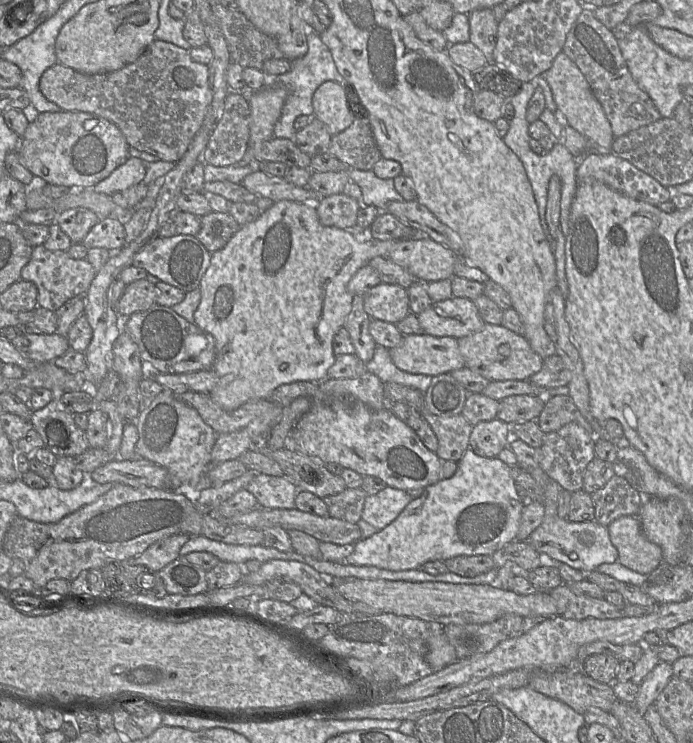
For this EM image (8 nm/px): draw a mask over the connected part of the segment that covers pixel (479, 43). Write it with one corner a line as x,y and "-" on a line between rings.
477,9
468,14
469,41
485,55
487,63
493,62
493,52
497,42
498,22
492,9

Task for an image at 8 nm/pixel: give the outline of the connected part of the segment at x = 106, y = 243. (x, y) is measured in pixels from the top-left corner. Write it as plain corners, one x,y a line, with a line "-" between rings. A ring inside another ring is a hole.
103,218
91,228
81,243
88,249
105,248
116,252
125,245
124,224
116,218

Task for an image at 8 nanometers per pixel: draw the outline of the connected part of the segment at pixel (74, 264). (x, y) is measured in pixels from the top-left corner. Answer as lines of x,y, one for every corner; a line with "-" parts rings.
38,245
33,247
29,262
21,270
21,279
36,285
39,307
56,311
71,298
85,295
95,274
86,258
73,259
67,251
50,251
43,245

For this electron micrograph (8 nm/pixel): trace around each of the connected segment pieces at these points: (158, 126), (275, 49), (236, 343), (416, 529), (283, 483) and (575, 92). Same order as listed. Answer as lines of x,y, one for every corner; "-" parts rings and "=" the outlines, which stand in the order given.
154,40
136,61
113,72
90,75
57,63
42,74
39,88
46,99
63,111
88,112
103,117
120,129
130,147
174,163
187,152
211,102
209,66
195,62
189,50
162,40
=
210,2
210,7
227,42
231,62
238,63
243,68
248,67
262,70
265,61
284,58
277,41
257,29
241,11
229,10
218,2
=
280,200
273,203
260,216
245,225
233,235
220,250
211,253
210,264
201,278
199,289
201,300
194,313
194,323
203,331
210,333
215,339
216,356
212,368
219,376
217,385
209,392
211,399
222,409
232,411
254,399
270,400
273,391
284,384
296,381
320,382
327,377
328,369
334,364
336,355
333,352
333,338
344,326
352,309
353,294
348,291
348,283
355,273
369,261
378,256
387,257
395,247
397,240
378,240
370,238
359,241
351,230
324,226
319,221
314,203
299,203
=
469,447
457,464
452,477
427,486
422,495
412,499
394,521
370,537
355,542
353,552
344,562
391,571
412,570
429,561
444,561
457,556
492,556
506,544
517,540
522,510
527,501
517,492
512,467
497,457
481,457
=
265,474
256,476
246,490
255,496
259,506
264,509
294,509
295,497
299,491
303,491
285,476
=
561,51
544,73
544,78
552,91
557,109
565,116
568,124
586,137
595,148
611,150
615,139
611,124
577,65

